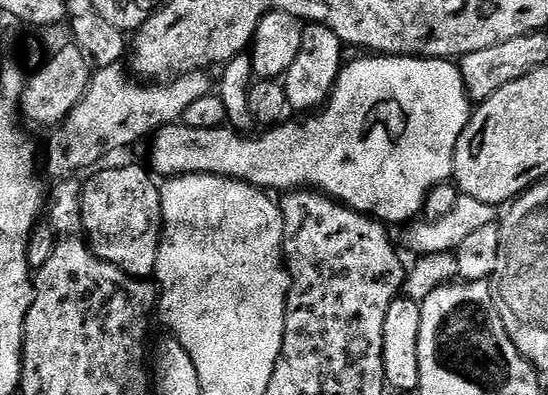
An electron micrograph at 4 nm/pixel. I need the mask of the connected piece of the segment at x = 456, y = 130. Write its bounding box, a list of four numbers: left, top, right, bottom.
[148,55,471,225]

